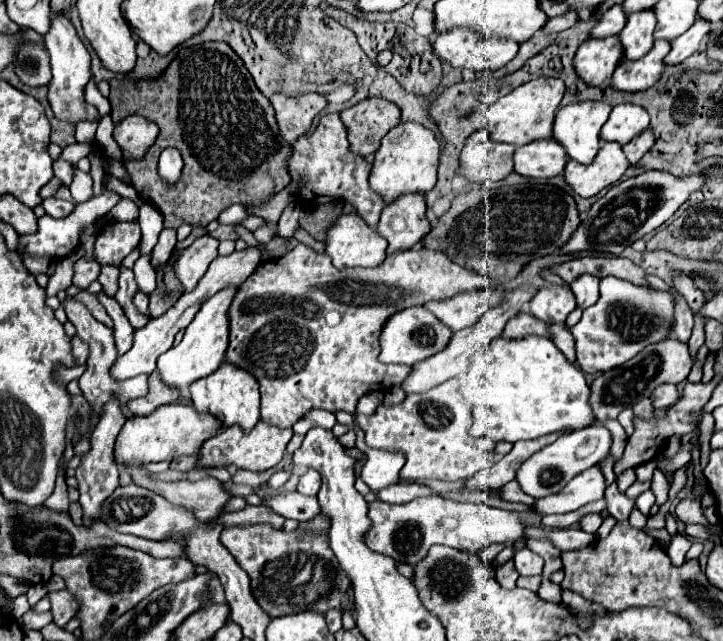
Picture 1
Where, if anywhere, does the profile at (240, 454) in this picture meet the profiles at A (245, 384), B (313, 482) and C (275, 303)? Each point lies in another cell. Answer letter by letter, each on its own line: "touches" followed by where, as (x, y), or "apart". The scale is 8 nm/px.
A: touches (240, 427)
B: apart
C: touches (275, 425)

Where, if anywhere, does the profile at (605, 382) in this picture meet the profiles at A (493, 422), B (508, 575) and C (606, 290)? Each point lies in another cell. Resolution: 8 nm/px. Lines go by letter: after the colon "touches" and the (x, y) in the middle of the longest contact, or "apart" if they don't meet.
A: touches (589, 406)
B: apart
C: touches (633, 356)

